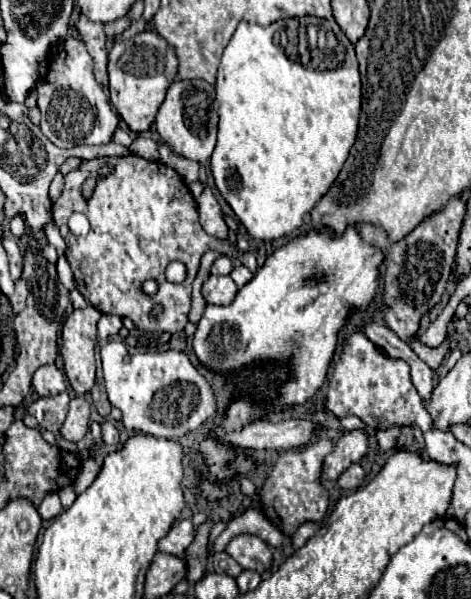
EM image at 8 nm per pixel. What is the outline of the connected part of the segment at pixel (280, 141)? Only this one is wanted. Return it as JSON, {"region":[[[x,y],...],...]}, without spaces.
{"region":[[[303,17],[303,19],[287,19],[287,21],[275,21],[269,27],[261,27],[255,23],[241,21],[235,35],[231,37],[229,45],[223,51],[219,73],[215,82],[215,106],[219,115],[217,145],[211,155],[211,173],[215,177],[215,185],[223,199],[229,203],[237,219],[243,223],[247,233],[253,239],[261,241],[273,241],[285,235],[291,235],[303,225],[303,217],[317,205],[317,201],[327,193],[331,183],[337,179],[343,163],[347,161],[349,149],[355,143],[355,135],[358,133],[359,115],[361,115],[361,75],[357,67],[357,57],[353,43],[345,37],[345,33],[327,19],[317,17]]]}

